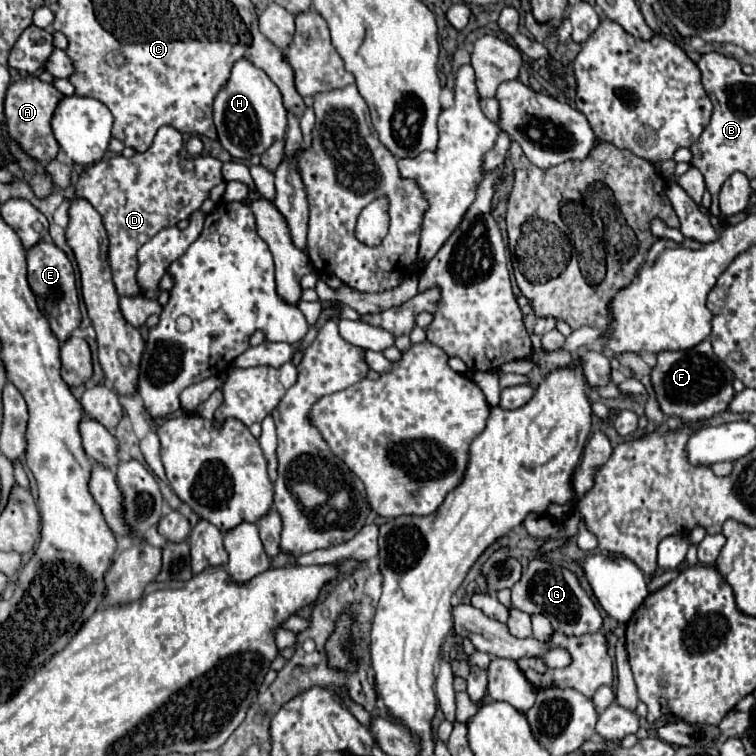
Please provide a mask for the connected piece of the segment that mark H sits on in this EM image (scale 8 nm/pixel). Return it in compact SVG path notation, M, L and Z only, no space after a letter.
M246 59L238 61L232 67L228 85L216 95L214 125L218 129L218 141L234 159L262 155L274 141L286 137L288 113L282 103L280 89L270 81L270 77L262 69L254 67Z

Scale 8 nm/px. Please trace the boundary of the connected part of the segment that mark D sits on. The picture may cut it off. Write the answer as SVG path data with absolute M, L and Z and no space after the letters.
M162 127L146 153L126 159L114 155L84 169L76 183L76 197L86 199L102 217L108 233L108 263L120 295L140 295L136 279L138 249L168 225L190 217L210 197L214 185L222 183L222 161L216 157L182 157L182 133L174 127Z

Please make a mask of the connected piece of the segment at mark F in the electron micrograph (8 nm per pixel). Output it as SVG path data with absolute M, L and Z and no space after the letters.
M708 339L688 351L658 353L658 363L650 377L662 413L666 417L680 417L682 421L700 421L722 413L734 397L734 373L714 355Z

